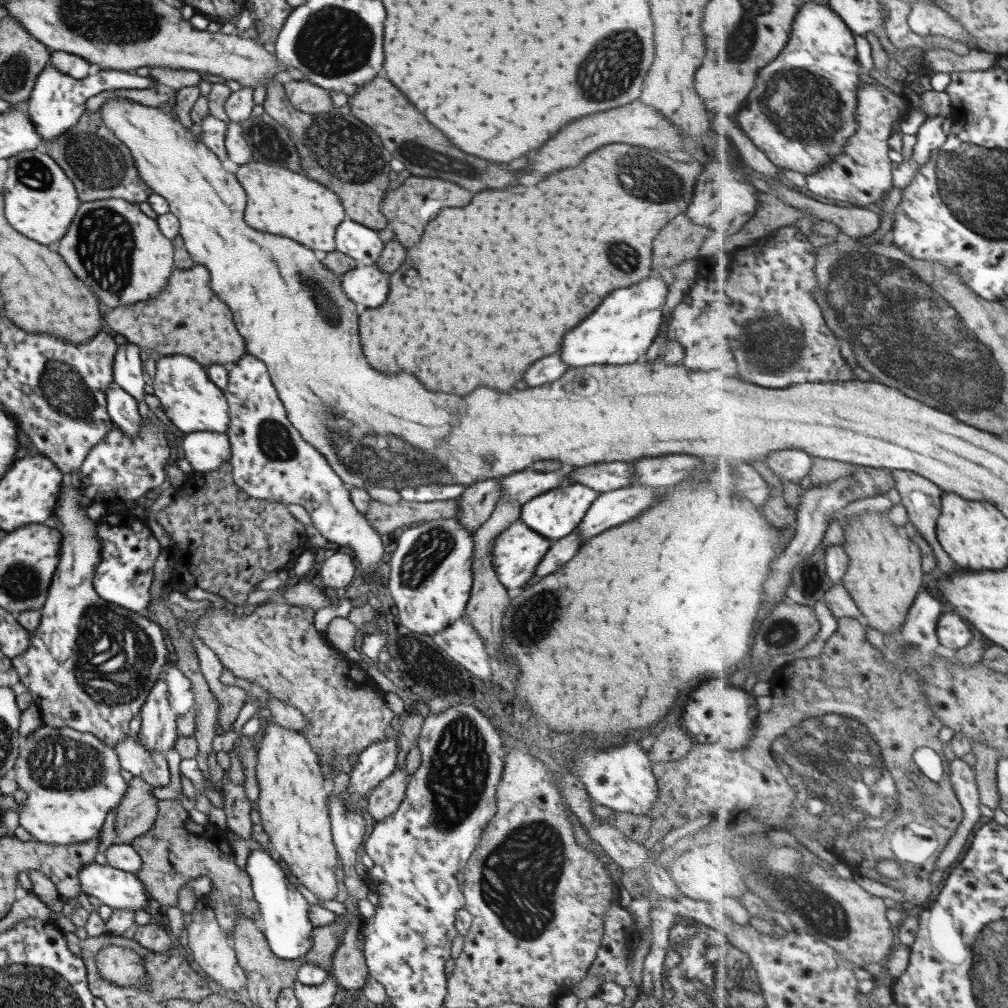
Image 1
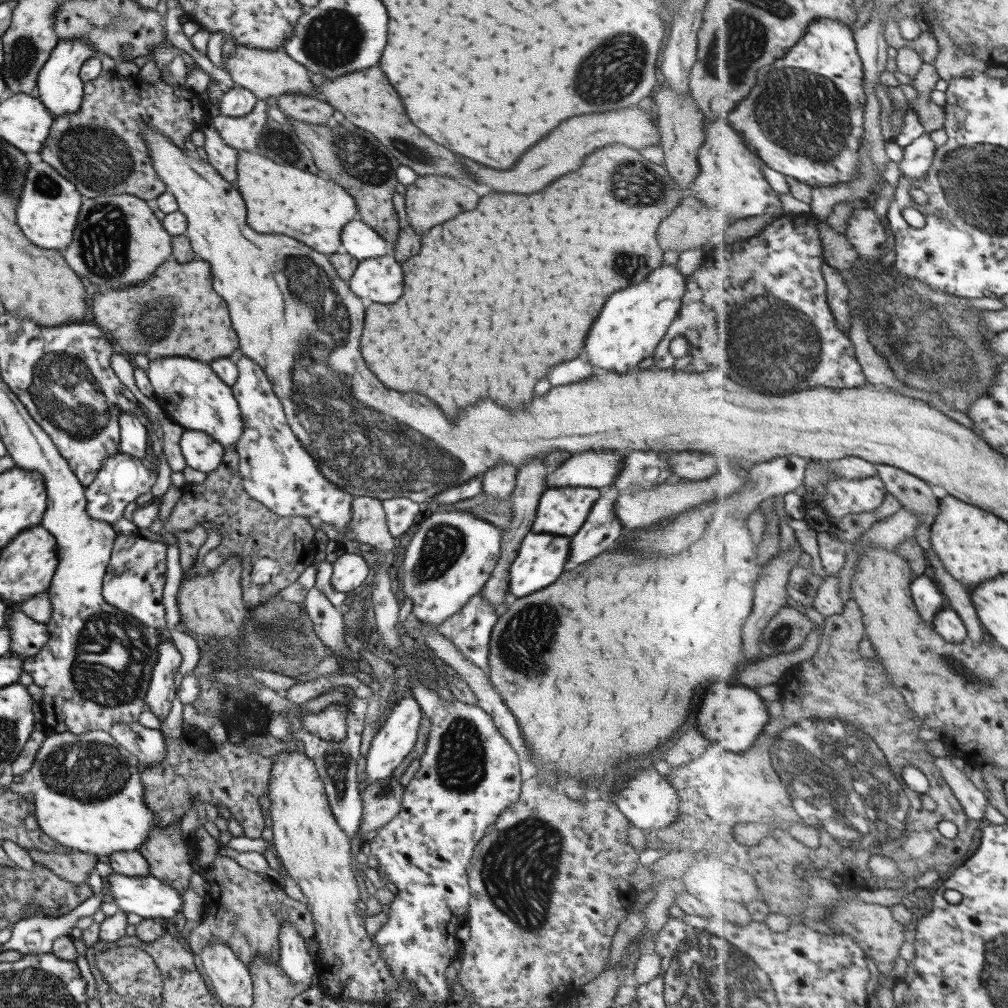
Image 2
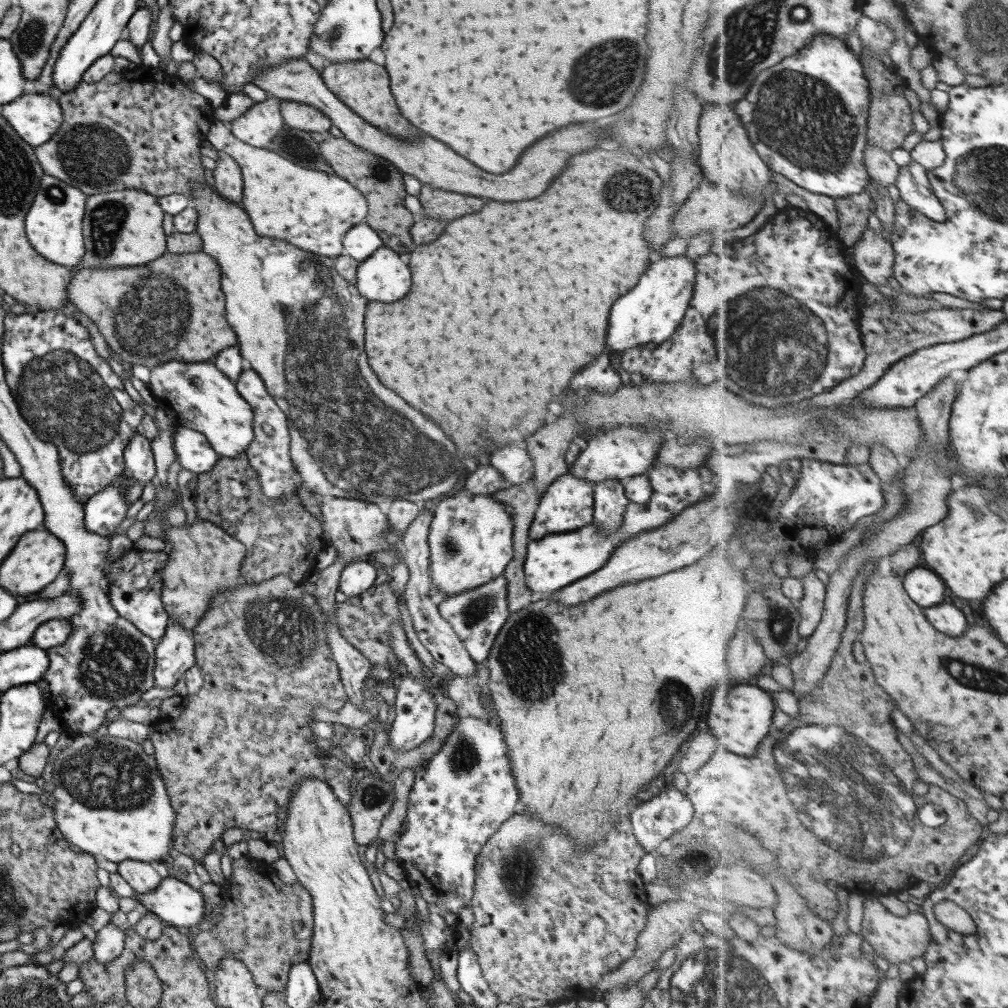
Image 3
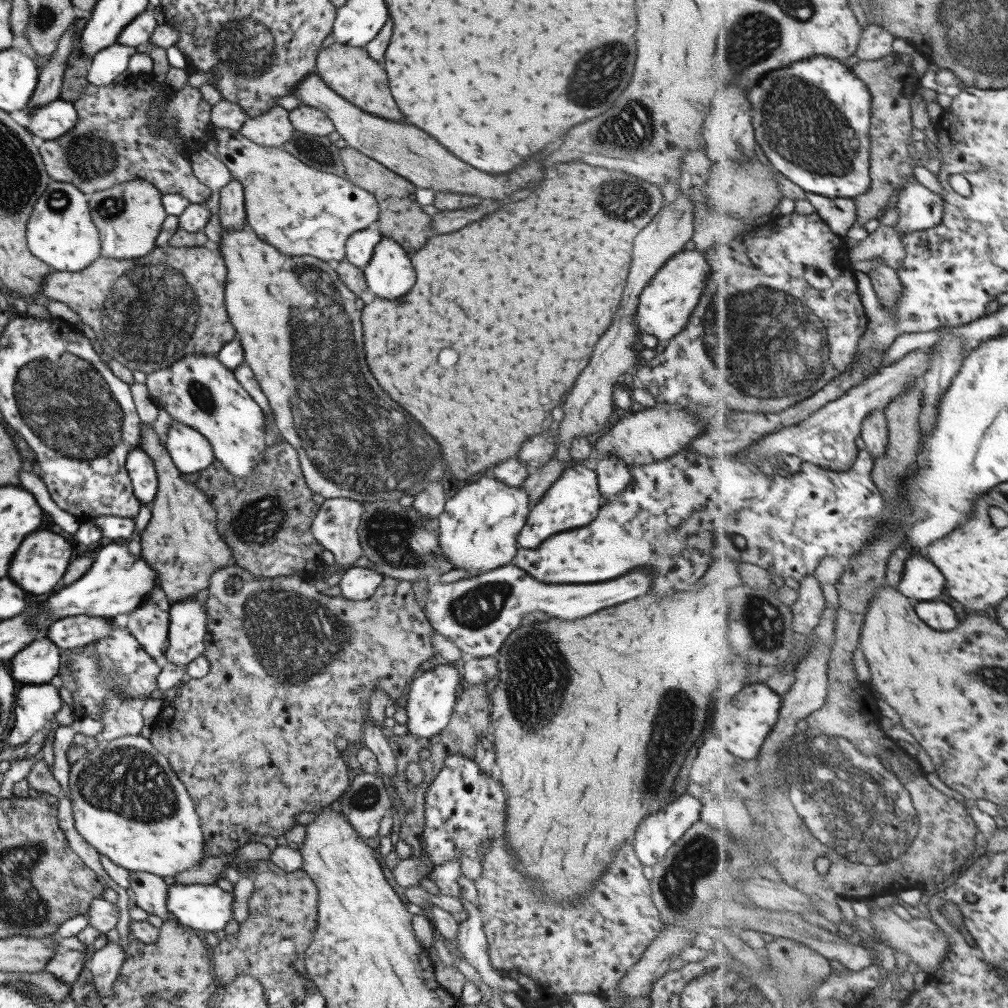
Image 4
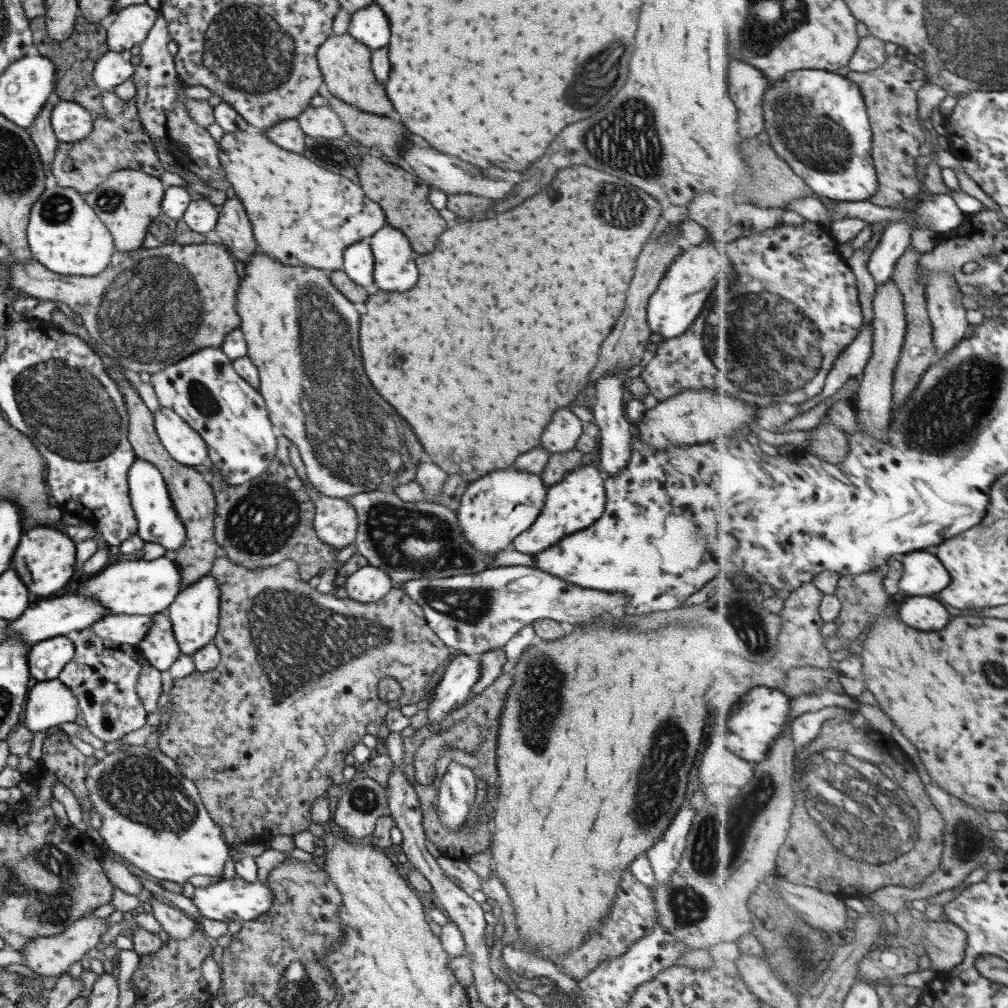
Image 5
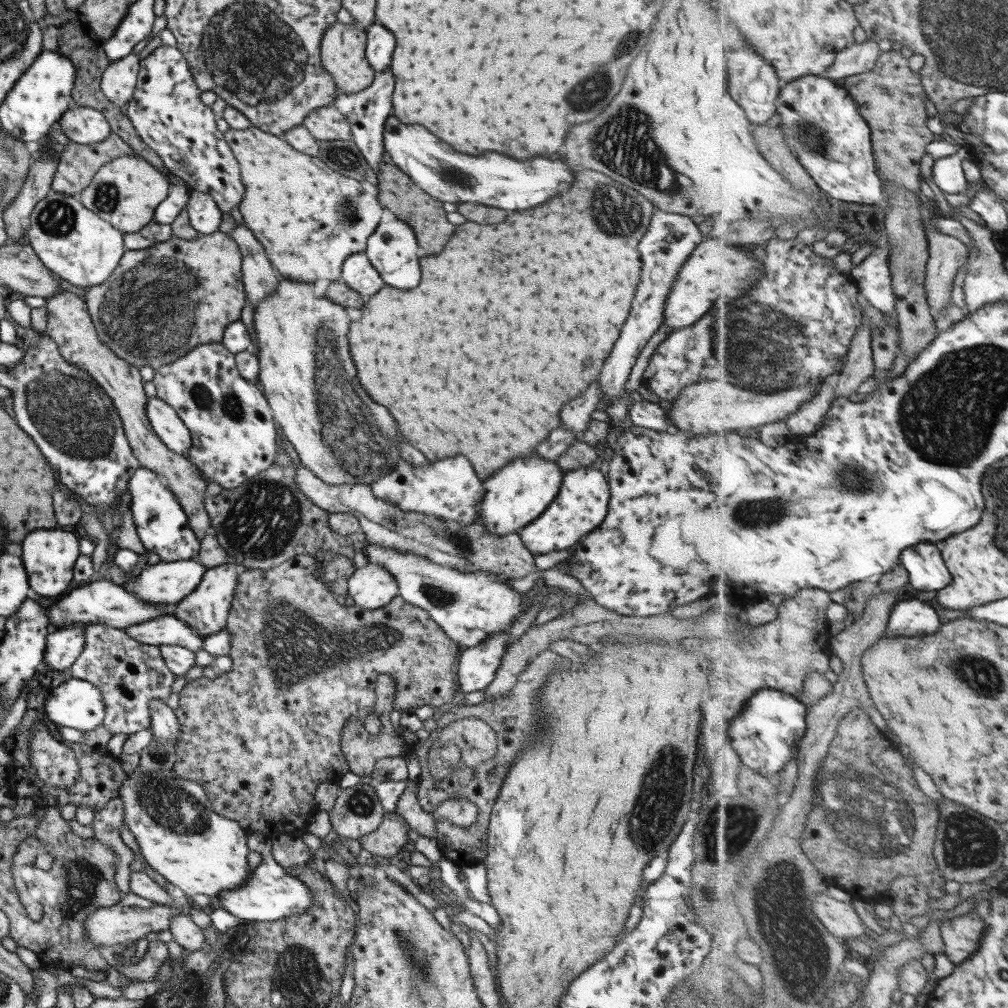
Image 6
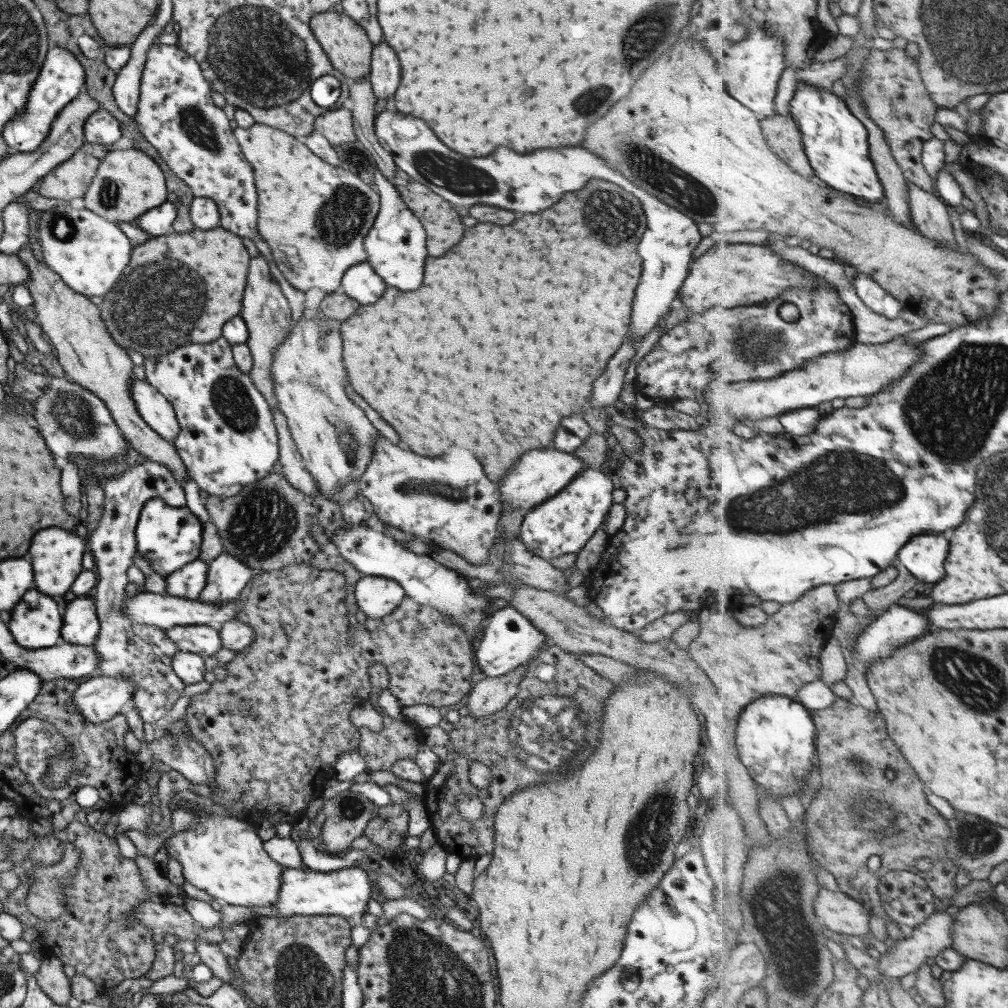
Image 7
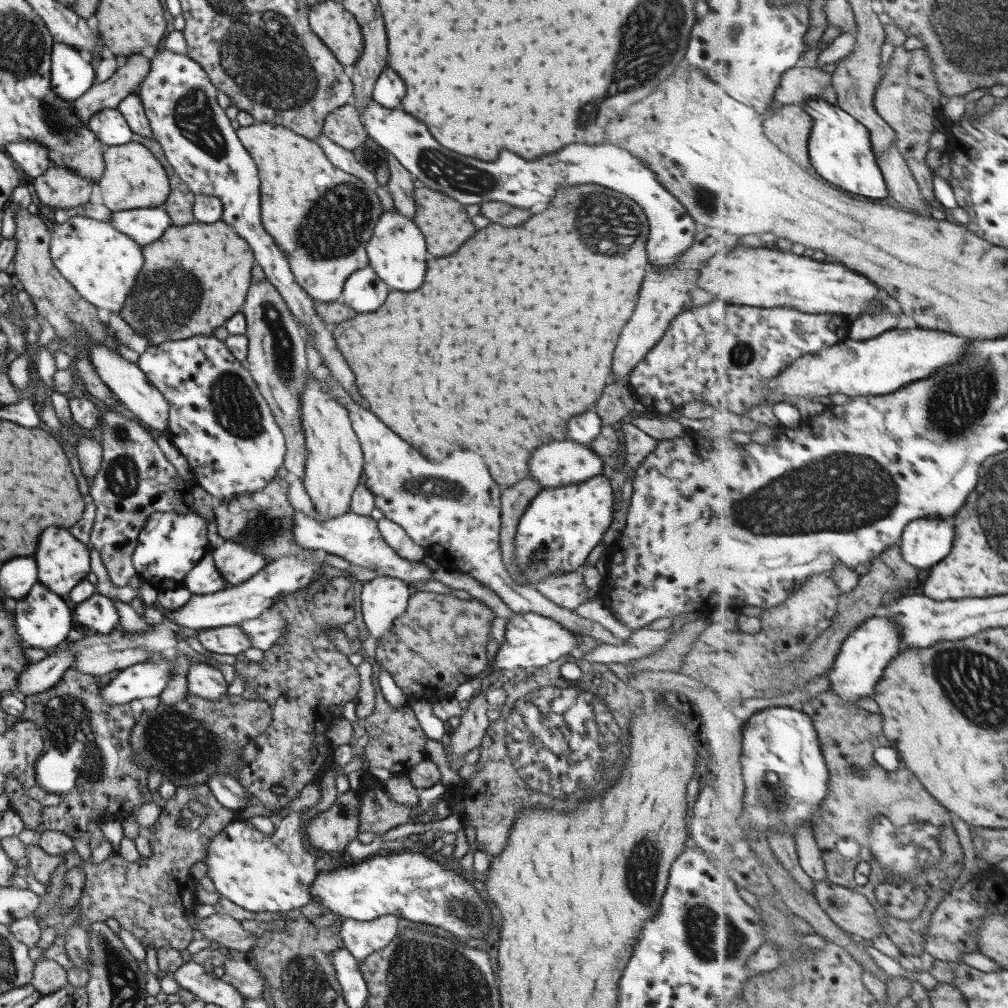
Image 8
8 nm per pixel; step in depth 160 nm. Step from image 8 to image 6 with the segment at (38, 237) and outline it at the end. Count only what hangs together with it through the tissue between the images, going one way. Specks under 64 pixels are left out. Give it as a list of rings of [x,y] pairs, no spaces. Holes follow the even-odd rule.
[[[61,290],[58,294],[46,298],[48,310],[47,328],[45,334],[50,335],[58,345],[60,354],[70,363],[82,367],[113,400],[113,405],[123,424],[133,456],[140,466],[153,470],[168,486],[170,492],[179,500],[179,505],[187,514],[189,527],[195,532],[199,541],[204,540],[207,532],[212,531],[211,520],[205,509],[207,497],[203,472],[198,470],[186,457],[176,454],[168,449],[160,437],[154,432],[146,416],[147,400],[144,393],[143,380],[137,366],[132,366],[117,354],[114,354],[99,338],[92,317],[85,301],[75,293]]]

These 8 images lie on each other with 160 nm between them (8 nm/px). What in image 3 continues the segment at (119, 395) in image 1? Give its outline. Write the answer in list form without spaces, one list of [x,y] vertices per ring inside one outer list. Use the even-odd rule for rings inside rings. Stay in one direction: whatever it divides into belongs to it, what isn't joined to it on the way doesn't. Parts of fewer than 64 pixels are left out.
[[[139,433],[132,436],[132,442],[123,451],[125,474],[146,486],[157,483],[155,460],[150,441]]]

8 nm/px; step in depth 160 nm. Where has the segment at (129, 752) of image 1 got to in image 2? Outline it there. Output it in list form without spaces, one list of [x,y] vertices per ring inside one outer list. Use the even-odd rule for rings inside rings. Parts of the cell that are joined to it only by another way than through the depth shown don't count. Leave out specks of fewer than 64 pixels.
[[[138,721],[136,722],[117,722],[112,725],[109,730],[111,737],[131,752],[138,759],[139,766],[147,766],[147,768],[152,768],[164,760],[165,754],[167,753],[167,744],[165,743],[165,738],[163,737],[162,731],[160,729],[147,728],[141,725]]]

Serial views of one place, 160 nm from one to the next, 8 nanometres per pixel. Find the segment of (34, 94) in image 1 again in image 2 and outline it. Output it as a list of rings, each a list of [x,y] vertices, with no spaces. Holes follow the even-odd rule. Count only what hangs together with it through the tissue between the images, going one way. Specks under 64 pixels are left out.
[[[82,38],[59,40],[57,46],[52,49],[50,58],[44,63],[37,80],[38,98],[45,104],[51,116],[58,118],[80,110],[84,94],[84,82],[80,79],[80,68],[82,68],[82,63],[96,56],[97,53],[95,48]]]

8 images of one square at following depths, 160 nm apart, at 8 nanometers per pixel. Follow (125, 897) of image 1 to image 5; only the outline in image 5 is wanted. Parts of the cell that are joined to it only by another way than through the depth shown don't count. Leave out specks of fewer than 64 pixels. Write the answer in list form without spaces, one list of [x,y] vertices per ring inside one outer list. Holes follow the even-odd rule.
[[[238,876],[230,879],[222,879],[216,883],[211,883],[206,887],[196,887],[194,890],[194,898],[192,898],[194,906],[198,909],[201,919],[209,918],[210,920],[220,921],[224,923],[240,922],[254,920],[256,917],[270,912],[270,906],[274,904],[274,895],[267,883],[260,881],[246,882]]]

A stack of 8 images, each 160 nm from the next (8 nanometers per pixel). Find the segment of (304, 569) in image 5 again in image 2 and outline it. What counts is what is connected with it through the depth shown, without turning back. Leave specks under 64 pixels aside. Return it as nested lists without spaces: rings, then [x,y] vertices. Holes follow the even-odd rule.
[[[228,447],[224,452],[220,466],[207,473],[207,478],[202,484],[186,483],[182,487],[182,497],[163,525],[166,531],[174,533],[179,530],[189,531],[195,523],[214,523],[214,526],[227,539],[227,541],[219,544],[215,554],[222,555],[221,557],[224,559],[230,557],[230,555],[238,555],[242,559],[241,589],[243,590],[245,606],[251,610],[295,582],[300,574],[304,572],[304,569],[313,564],[318,550],[314,544],[315,530],[310,525],[307,517],[280,516],[266,506],[262,506],[261,502],[254,502],[254,498],[244,492],[242,477],[239,473],[239,462],[238,452],[234,447]],[[264,558],[268,560],[268,562],[264,562],[264,568],[268,570],[266,572],[266,582],[268,582],[268,576],[272,576],[270,564],[276,562],[276,566],[280,568],[280,578],[282,580],[288,578],[288,584],[284,584],[284,586],[264,586],[257,585],[256,580],[252,580],[254,566],[258,562],[262,562]]]

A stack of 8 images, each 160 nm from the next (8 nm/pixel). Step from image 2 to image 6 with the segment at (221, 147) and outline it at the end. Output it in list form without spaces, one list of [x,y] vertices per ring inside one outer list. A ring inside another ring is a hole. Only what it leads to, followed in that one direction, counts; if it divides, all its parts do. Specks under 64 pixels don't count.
[[[245,223],[236,224],[236,227],[229,235],[236,241],[239,246],[242,262],[241,273],[243,278],[243,285],[245,288],[246,296],[253,304],[254,309],[257,304],[266,298],[269,294],[272,294],[276,290],[279,283],[279,275],[274,270],[272,263],[268,260],[267,254],[264,248],[258,244],[258,239],[254,236],[254,233],[245,225]]]

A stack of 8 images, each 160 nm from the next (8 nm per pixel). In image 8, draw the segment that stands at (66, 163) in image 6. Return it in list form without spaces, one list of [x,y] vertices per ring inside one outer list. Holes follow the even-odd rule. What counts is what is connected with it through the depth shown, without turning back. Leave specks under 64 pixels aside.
[[[50,166],[31,181],[41,202],[50,208],[69,209],[94,200],[93,182],[64,167]]]

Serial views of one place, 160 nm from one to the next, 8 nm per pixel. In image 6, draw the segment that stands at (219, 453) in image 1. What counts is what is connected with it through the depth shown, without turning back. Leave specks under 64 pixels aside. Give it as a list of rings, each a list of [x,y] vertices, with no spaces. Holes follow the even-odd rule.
[[[157,396],[150,397],[146,406],[146,416],[160,441],[170,451],[186,457],[188,449],[192,447],[192,434],[177,416],[176,411]]]

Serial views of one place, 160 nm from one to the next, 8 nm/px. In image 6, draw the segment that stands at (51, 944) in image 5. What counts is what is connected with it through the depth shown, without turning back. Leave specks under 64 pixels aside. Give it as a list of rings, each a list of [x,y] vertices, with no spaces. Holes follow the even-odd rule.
[[[155,904],[151,908],[126,907],[115,905],[102,908],[88,916],[84,929],[86,929],[86,941],[94,945],[131,948],[131,942],[145,938],[149,933],[170,930],[170,920],[182,913],[174,906]]]

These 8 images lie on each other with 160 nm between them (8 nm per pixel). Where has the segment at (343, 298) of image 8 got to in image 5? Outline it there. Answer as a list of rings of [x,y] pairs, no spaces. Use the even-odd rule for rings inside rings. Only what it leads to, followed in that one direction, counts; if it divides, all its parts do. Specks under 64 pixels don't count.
[[[368,238],[351,244],[343,256],[342,270],[360,286],[366,288],[369,294],[378,290],[373,277],[374,257]]]

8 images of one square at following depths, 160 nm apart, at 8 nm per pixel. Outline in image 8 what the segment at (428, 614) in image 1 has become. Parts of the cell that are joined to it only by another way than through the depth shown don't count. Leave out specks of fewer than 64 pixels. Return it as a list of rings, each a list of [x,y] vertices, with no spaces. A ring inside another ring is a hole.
[[[573,441],[550,442],[540,446],[532,452],[530,458],[530,479],[542,485],[542,489],[552,489],[585,482],[590,478],[603,475],[605,467],[602,458],[598,457],[590,446],[582,445]]]

